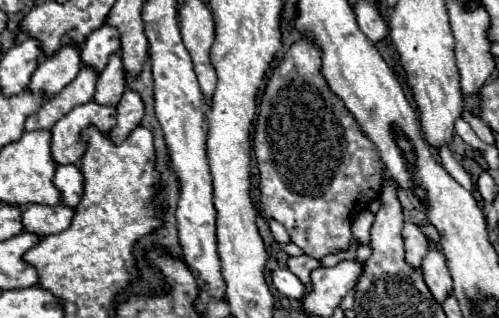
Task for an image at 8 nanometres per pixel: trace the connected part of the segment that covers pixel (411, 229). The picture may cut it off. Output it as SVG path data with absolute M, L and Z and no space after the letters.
M404 224L402 238L404 238L404 246L406 246L408 264L412 264L414 268L420 268L420 260L422 260L424 252L428 252L426 236L420 232L420 228L416 224Z

